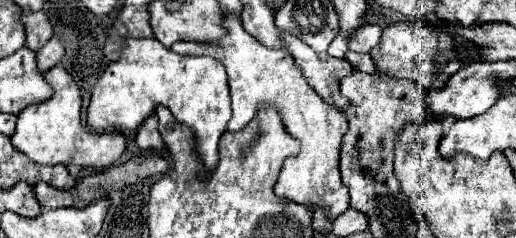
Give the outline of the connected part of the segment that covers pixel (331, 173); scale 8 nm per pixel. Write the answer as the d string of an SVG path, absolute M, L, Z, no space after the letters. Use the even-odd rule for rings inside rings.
M226 16L224 22L228 34L218 44L212 46L212 44L178 42L172 46L172 50L182 56L208 54L224 64L232 96L232 118L226 128L228 132L242 130L258 114L262 104L270 104L280 112L286 132L302 142L302 150L296 156L288 156L284 160L278 182L274 186L274 194L278 198L286 198L296 204L322 208L328 220L338 218L342 212L350 208L348 188L342 184L338 172L340 142L348 132L348 120L344 112L318 96L318 92L306 82L300 68L294 64L294 58L288 52L262 46L242 28L240 18L236 16Z

